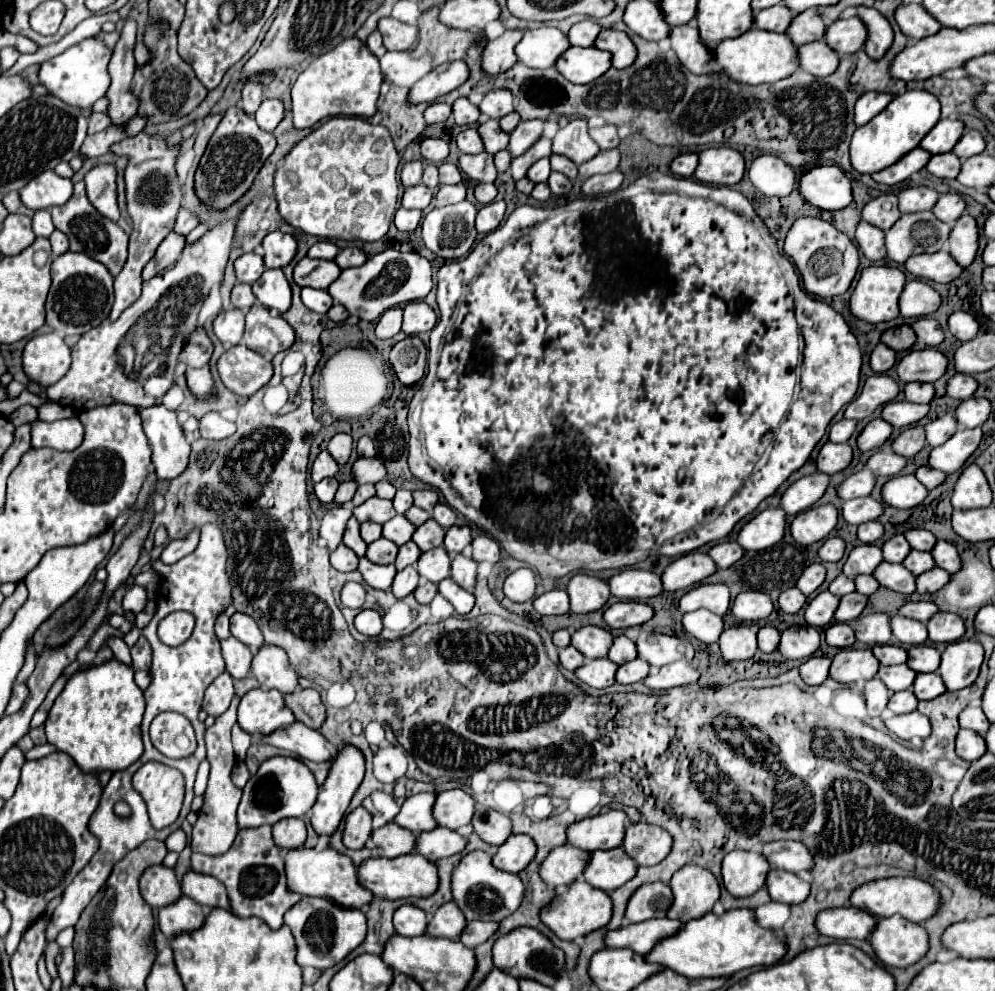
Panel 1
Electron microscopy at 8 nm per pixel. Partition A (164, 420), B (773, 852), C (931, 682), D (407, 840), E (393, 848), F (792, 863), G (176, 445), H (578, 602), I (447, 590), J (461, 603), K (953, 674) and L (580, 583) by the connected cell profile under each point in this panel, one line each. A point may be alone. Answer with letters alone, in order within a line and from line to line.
A G
B F
C
D E
H L
I J
K

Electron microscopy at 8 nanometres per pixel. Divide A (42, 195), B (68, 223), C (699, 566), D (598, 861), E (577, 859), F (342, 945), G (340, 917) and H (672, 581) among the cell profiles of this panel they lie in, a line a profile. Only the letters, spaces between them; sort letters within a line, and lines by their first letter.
A
B
C H
D
E
F G

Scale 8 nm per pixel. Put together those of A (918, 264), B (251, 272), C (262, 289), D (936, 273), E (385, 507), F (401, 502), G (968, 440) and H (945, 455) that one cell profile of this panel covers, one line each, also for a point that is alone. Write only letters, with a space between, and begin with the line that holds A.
A D
B
C
E
F
G H

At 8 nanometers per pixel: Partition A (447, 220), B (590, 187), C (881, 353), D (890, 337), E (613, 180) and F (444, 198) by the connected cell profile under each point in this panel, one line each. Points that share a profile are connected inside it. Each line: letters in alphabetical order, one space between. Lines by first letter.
A
B E
C
D
F

